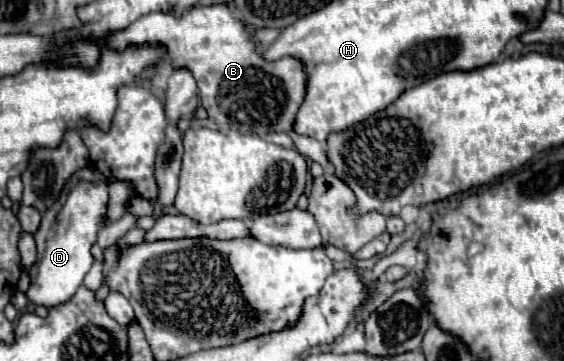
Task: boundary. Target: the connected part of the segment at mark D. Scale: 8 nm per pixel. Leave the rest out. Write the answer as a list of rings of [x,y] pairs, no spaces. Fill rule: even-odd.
[[[95,168],[79,170],[61,192],[61,198],[43,214],[41,228],[35,234],[37,242],[37,262],[33,264],[29,276],[31,284],[25,292],[33,306],[53,308],[71,300],[77,288],[83,284],[83,276],[89,272],[95,258],[91,256],[91,246],[97,240],[97,232],[105,222],[107,212],[107,182]]]

